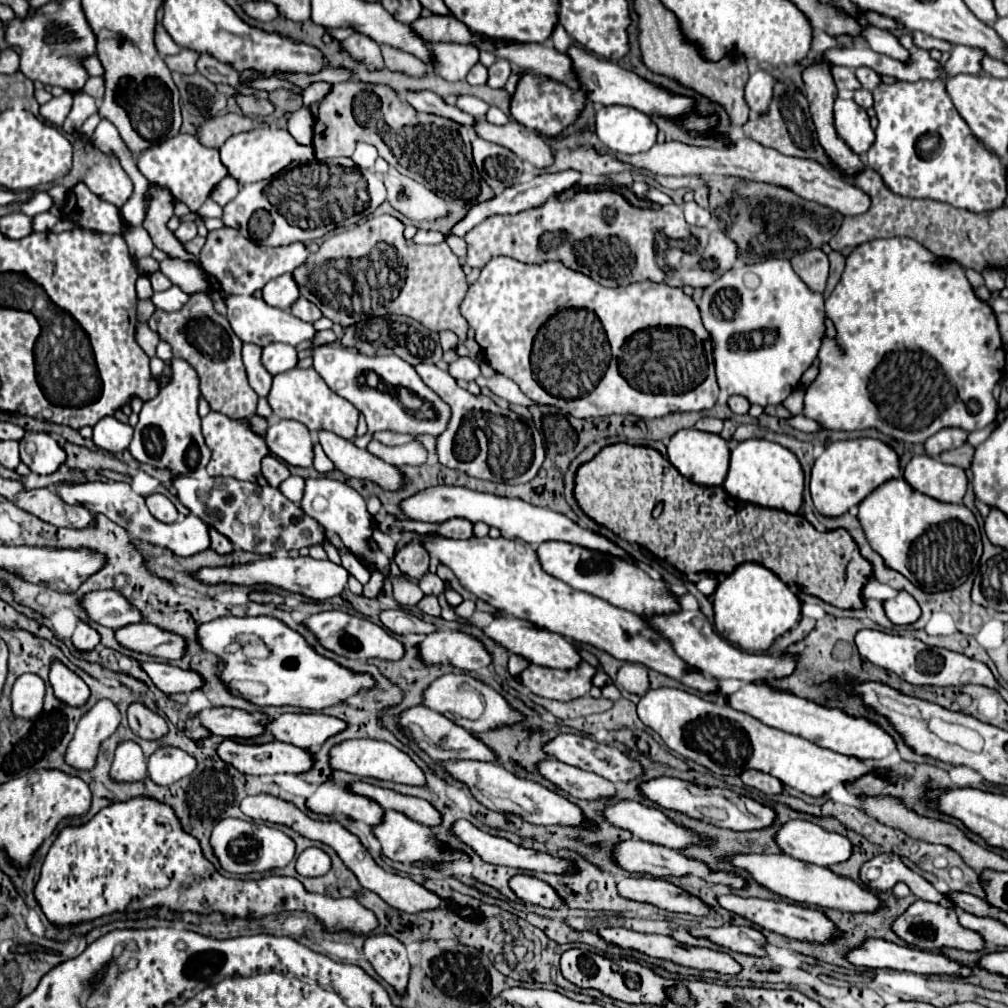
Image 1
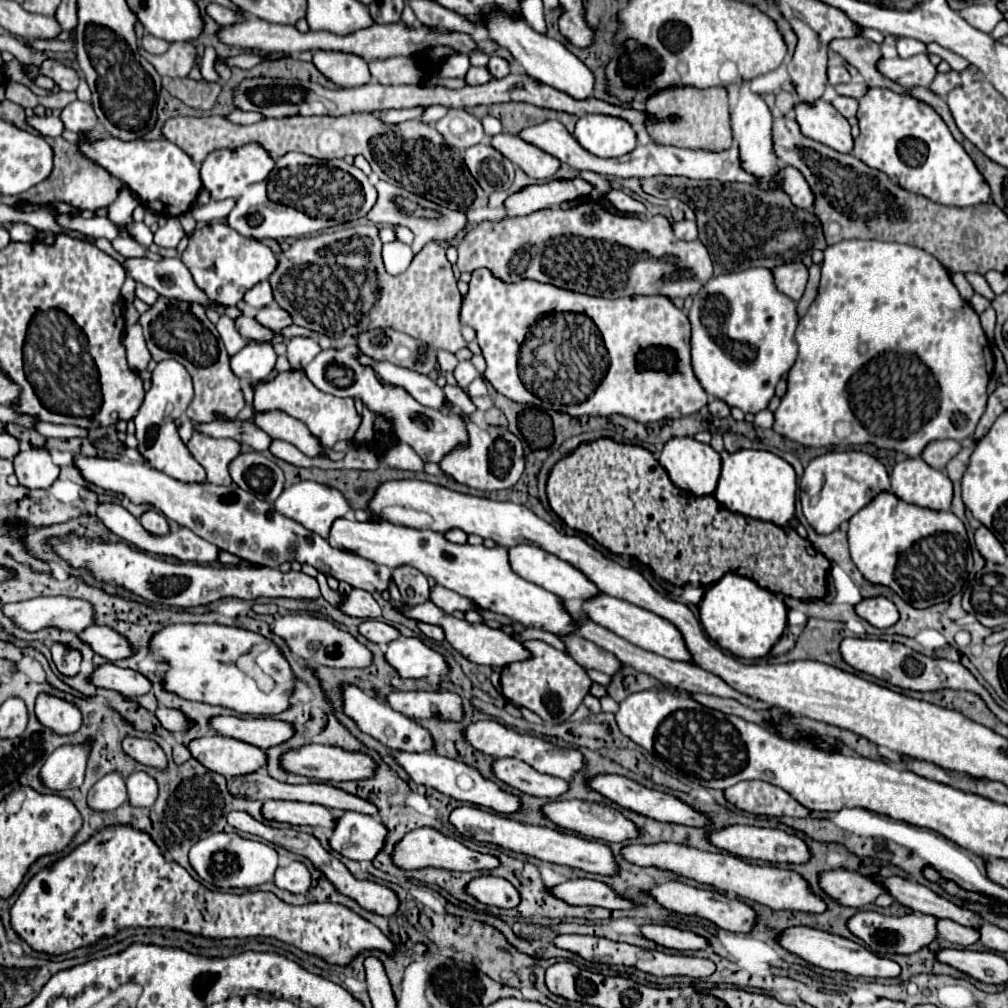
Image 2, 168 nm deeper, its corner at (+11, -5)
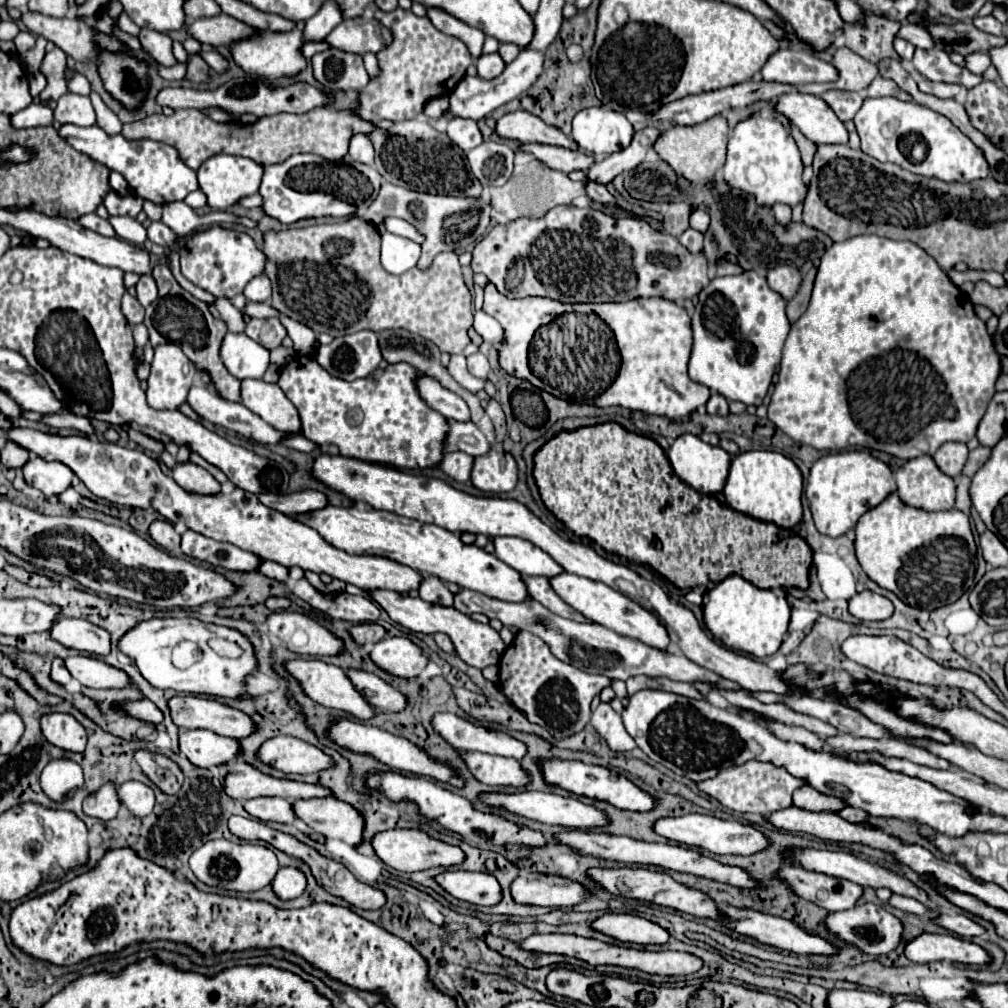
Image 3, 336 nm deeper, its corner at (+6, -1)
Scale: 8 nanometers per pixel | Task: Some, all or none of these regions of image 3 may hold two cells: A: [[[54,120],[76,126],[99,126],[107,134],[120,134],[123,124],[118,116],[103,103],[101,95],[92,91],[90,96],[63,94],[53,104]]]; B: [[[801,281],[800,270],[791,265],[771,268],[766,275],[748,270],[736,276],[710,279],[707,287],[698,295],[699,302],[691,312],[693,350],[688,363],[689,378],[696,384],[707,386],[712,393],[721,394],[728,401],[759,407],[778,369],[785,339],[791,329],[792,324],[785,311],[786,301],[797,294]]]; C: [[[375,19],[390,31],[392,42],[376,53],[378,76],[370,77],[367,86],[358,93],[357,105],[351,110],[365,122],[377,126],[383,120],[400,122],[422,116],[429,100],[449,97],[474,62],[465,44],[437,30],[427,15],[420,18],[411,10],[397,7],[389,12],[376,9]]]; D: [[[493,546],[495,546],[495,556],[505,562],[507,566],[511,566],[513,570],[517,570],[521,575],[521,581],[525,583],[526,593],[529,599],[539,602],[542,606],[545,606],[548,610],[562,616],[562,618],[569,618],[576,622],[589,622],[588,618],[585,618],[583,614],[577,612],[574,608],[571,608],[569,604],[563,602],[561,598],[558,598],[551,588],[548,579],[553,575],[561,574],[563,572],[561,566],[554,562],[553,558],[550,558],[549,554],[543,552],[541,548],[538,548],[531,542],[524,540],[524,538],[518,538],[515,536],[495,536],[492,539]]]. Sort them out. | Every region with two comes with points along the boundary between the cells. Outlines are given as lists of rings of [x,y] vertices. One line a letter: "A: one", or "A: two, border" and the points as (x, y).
A: two, border (89, 96), (88, 98), (95, 112), (96, 124)
B: two, border (766, 275), (765, 280), (768, 287), (776, 291), (785, 301)
C: one
D: two, border (521, 575), (545, 575), (548, 578)

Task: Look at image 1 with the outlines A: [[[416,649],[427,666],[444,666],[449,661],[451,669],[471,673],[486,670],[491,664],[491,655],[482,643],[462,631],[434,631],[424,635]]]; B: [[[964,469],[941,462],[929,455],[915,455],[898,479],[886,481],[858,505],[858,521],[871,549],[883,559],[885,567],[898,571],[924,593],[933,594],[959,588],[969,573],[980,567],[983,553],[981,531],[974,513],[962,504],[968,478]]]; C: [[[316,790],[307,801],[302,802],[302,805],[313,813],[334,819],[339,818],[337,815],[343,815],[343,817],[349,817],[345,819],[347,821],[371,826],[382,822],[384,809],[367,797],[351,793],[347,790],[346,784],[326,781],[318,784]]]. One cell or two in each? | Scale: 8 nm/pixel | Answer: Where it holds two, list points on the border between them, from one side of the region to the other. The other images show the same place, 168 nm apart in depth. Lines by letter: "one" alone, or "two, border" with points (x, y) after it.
A: one
B: two, border (901, 476), (916, 490), (937, 500), (961, 504)
C: one

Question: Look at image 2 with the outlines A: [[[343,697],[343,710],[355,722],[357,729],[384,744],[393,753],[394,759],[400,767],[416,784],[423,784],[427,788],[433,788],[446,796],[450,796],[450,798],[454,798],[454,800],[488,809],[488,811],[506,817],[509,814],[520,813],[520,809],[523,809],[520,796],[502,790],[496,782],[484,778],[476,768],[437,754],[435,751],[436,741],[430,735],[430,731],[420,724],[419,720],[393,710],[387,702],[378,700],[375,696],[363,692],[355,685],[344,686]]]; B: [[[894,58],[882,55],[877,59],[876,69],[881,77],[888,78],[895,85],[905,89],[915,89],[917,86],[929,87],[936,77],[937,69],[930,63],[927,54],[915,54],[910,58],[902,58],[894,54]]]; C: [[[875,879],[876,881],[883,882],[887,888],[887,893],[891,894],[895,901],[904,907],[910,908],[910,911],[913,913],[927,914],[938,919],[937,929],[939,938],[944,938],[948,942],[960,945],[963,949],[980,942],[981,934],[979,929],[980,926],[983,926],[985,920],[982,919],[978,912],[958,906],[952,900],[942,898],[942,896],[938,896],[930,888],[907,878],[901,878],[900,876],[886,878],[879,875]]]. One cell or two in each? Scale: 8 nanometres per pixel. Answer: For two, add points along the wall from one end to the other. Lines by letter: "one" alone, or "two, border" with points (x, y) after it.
A: two, border (434, 751), (405, 752), (397, 750), (393, 753)
B: one
C: two, border (938, 919), (949, 918), (962, 925), (978, 929)

